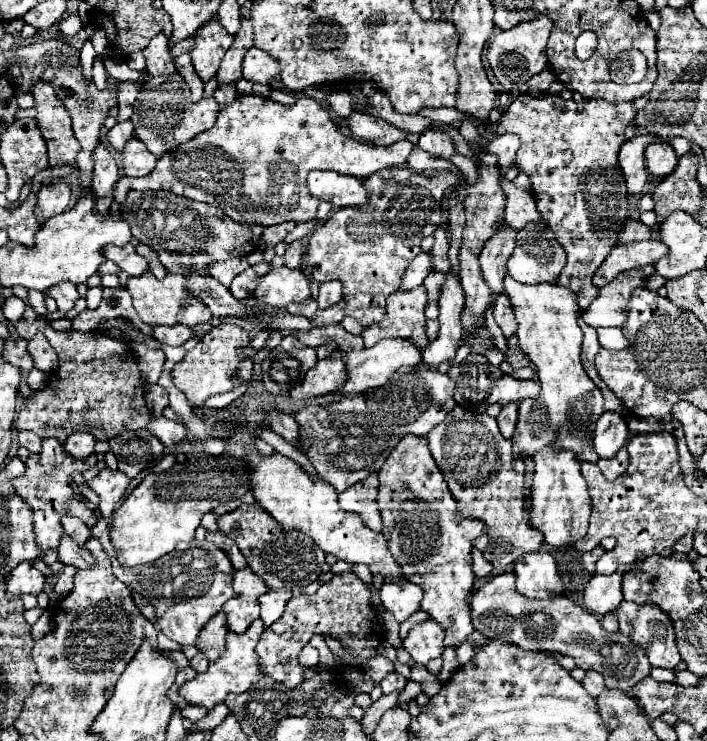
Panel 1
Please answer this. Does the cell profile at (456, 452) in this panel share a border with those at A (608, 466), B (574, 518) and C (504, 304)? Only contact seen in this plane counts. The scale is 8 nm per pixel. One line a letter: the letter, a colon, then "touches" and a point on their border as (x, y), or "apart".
A: apart
B: touches (535, 529)
C: apart

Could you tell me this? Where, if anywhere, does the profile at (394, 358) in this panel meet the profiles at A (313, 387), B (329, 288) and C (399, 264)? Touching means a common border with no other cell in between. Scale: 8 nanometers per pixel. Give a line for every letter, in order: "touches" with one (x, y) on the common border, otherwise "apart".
A: touches (345, 371)
B: apart
C: apart

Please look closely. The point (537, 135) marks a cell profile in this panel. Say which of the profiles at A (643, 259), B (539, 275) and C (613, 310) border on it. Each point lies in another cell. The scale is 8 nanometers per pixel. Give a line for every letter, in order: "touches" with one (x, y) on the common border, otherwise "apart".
A: touches (598, 268)
B: touches (560, 244)
C: touches (592, 301)

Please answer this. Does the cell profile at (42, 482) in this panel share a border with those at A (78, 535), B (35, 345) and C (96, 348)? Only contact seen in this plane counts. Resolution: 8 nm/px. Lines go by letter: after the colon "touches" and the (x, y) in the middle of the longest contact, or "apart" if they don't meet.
A: touches (77, 517)
B: apart
C: touches (53, 438)

